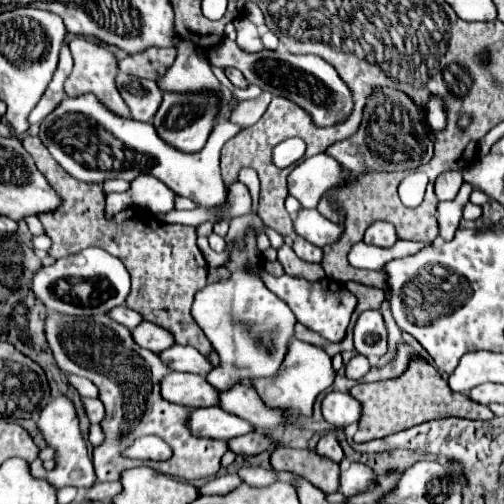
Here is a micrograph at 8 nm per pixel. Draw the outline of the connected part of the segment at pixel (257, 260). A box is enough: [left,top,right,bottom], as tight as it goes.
[192,232,296,390]

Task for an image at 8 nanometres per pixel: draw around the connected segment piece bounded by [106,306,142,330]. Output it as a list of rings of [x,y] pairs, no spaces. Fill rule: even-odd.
[[[116,306],[116,308],[112,308],[110,312],[106,312],[106,316],[112,318],[112,320],[116,320],[116,322],[120,322],[120,324],[126,326],[128,330],[132,330],[138,322],[142,322],[140,314],[136,314],[134,310],[130,310],[130,308],[126,308],[126,306]]]

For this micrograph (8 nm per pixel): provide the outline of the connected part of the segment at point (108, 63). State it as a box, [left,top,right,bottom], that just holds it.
[64,38,130,118]

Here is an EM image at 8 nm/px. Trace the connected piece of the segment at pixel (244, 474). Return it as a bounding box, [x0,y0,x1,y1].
[238,466,278,486]

